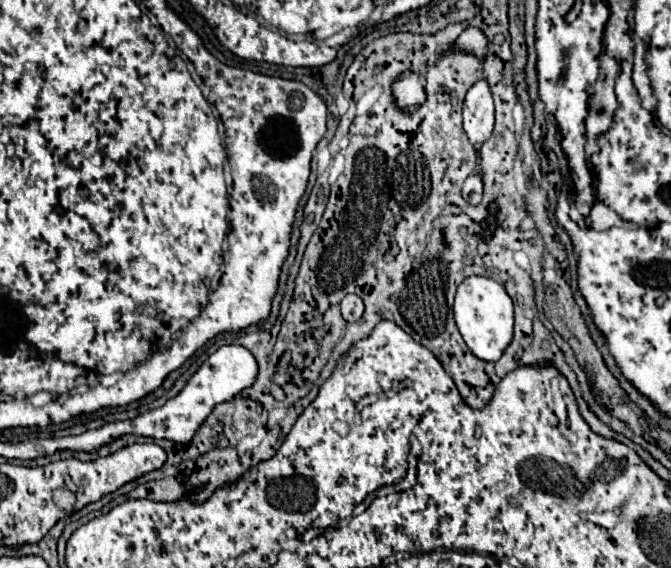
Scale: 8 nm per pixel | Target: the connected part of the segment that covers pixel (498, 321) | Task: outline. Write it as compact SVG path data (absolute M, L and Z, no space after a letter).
M470 276L458 286L452 310L454 310L456 326L468 350L476 358L486 362L500 360L500 356L504 354L506 346L512 340L512 326L514 326L514 306L504 286L486 276Z

